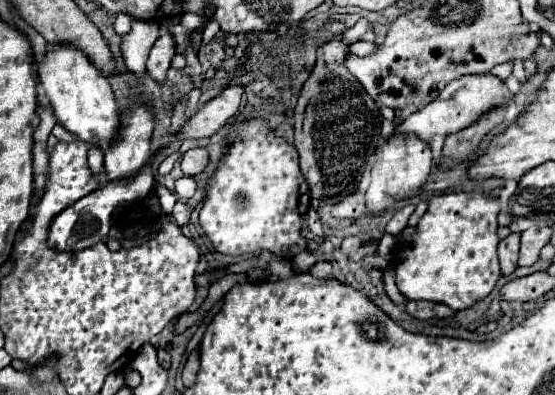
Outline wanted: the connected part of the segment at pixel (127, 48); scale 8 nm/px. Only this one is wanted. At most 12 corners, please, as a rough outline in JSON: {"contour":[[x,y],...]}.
{"contour":[[132,18],[120,44],[128,72],[144,76],[156,20]]}

